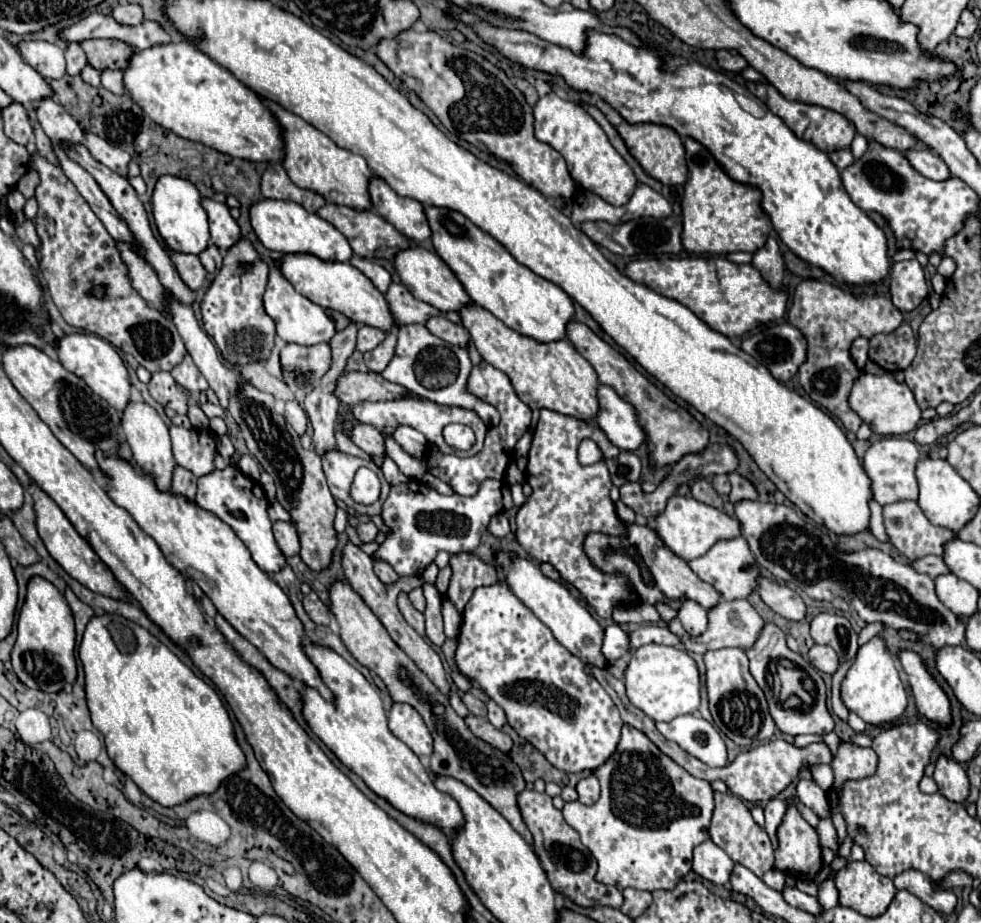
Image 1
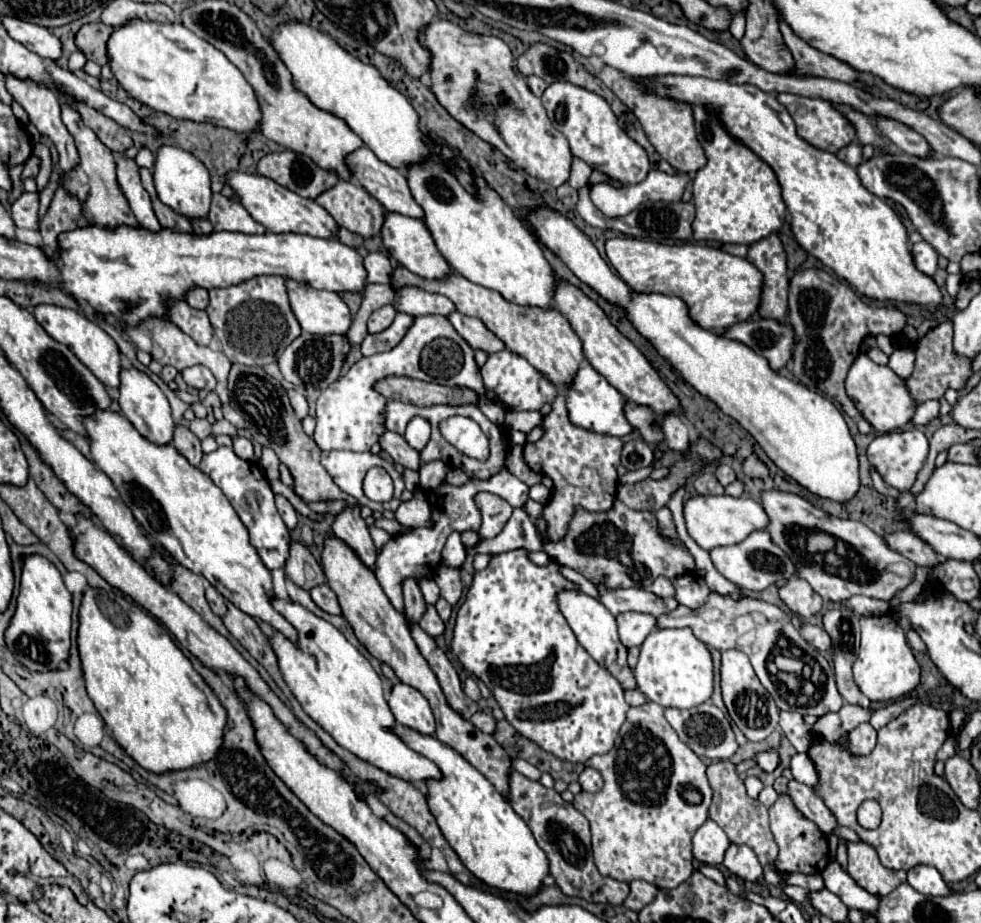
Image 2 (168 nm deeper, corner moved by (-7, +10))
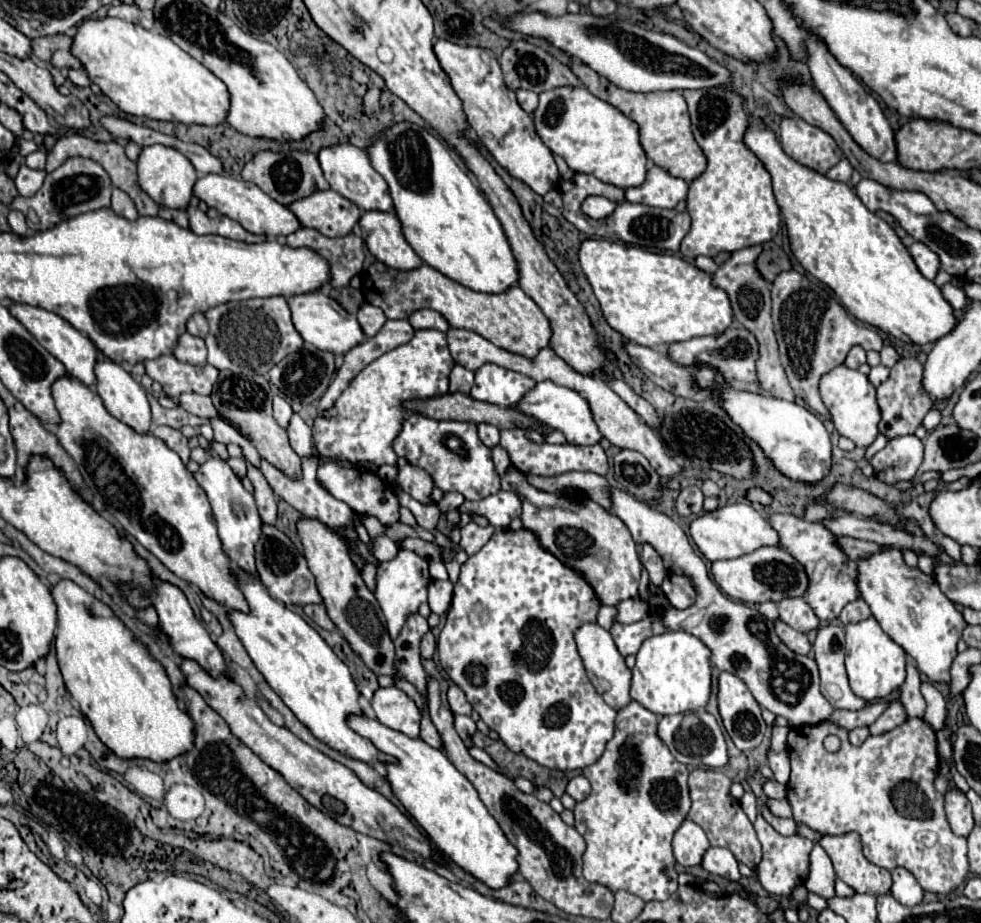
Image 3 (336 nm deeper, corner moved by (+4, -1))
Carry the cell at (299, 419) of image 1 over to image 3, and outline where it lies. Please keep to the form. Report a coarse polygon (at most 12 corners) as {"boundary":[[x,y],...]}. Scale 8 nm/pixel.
{"boundary":[[273,398],[273,416],[281,428],[289,426],[291,406],[283,398]]}

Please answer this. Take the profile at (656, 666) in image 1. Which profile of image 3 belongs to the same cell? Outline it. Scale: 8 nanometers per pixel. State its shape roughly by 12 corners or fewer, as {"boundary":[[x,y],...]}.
{"boundary":[[689,632],[647,638],[631,698],[657,716],[711,694],[709,648]]}

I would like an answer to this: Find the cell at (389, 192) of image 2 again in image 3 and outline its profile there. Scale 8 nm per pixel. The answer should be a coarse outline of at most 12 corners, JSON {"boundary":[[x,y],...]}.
{"boundary":[[365,150],[319,152],[325,180],[361,210],[395,212]]}

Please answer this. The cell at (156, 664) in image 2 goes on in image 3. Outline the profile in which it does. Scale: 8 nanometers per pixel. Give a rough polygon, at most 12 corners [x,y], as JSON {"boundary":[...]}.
{"boundary":[[53,588],[59,668],[119,758],[193,750],[165,668],[109,606]]}

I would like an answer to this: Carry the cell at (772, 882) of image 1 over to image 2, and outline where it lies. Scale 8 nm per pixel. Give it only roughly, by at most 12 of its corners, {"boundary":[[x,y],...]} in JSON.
{"boundary":[[784,885],[786,893],[796,903],[808,901],[808,889]]}

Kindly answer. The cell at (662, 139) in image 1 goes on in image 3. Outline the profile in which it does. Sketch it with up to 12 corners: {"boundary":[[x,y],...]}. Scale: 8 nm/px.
{"boundary":[[585,64],[591,94],[639,126],[647,158],[691,182],[707,160],[679,90],[637,94]]}

